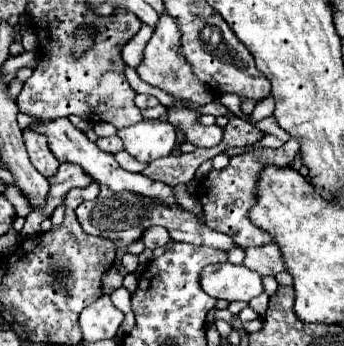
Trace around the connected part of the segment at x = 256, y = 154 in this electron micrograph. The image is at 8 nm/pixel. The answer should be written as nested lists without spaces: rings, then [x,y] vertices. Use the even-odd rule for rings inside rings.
[[[290,138],[282,148],[252,148],[244,154],[230,156],[230,164],[224,170],[210,170],[210,174],[198,184],[198,200],[204,208],[206,216],[206,226],[210,226],[216,232],[228,234],[240,248],[250,248],[250,246],[264,246],[272,242],[272,236],[266,234],[264,230],[256,228],[248,220],[248,210],[252,208],[254,202],[254,186],[256,186],[256,176],[264,168],[264,164],[276,164],[276,166],[290,166],[294,156],[300,150],[300,142]]]

